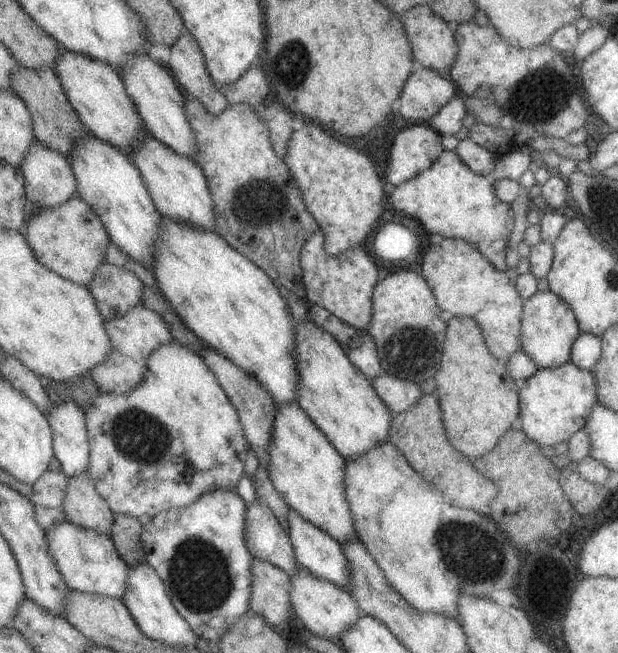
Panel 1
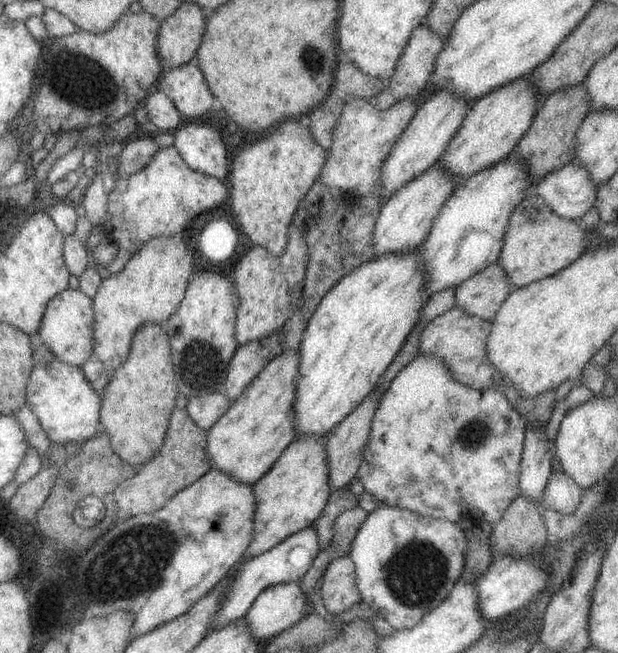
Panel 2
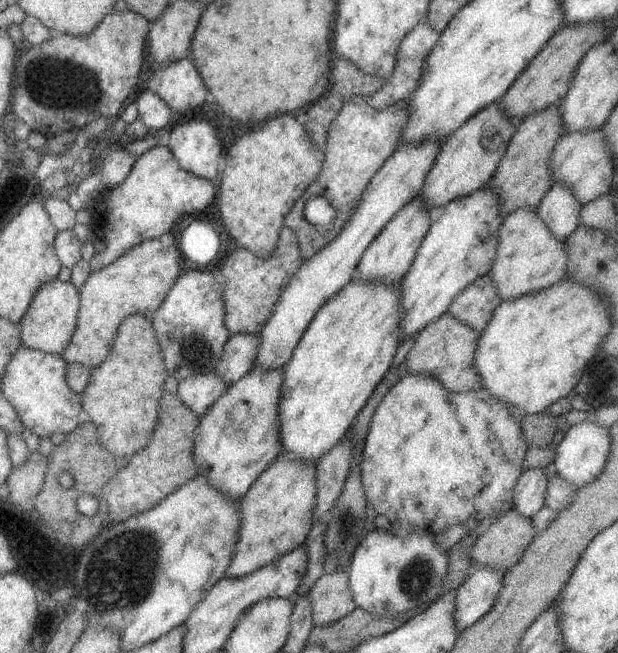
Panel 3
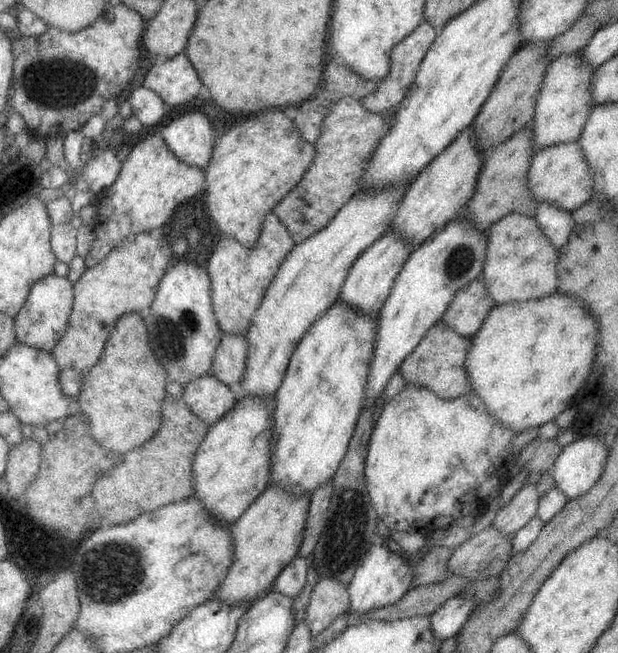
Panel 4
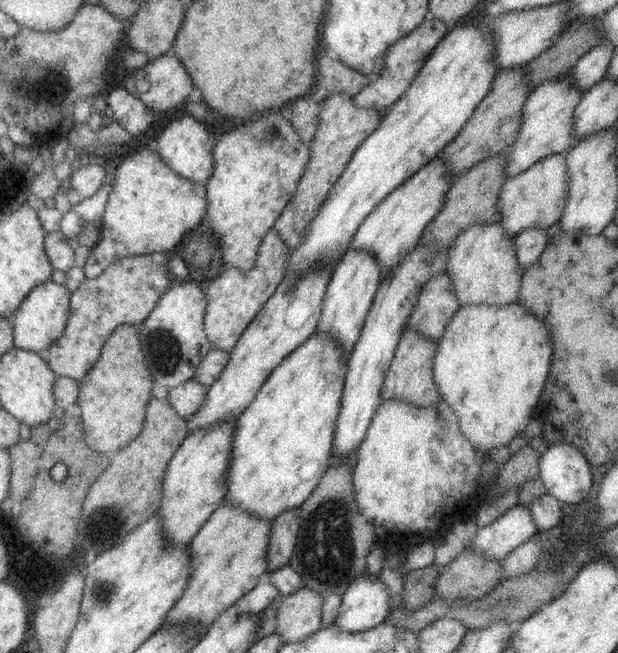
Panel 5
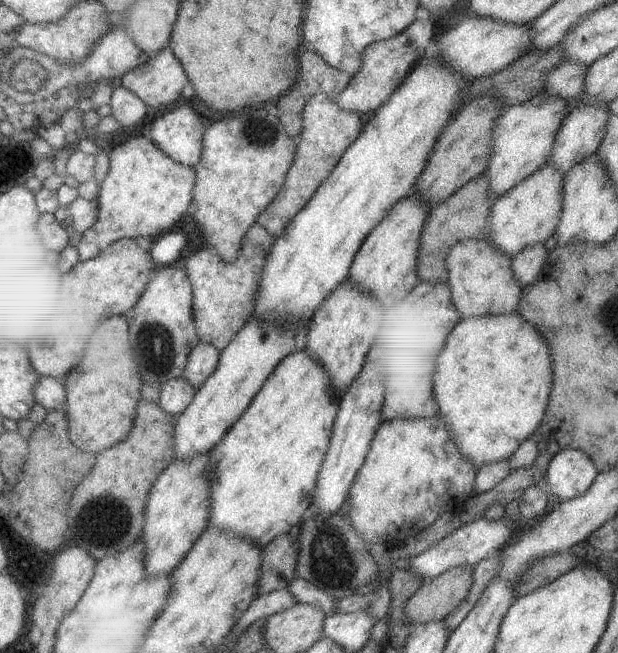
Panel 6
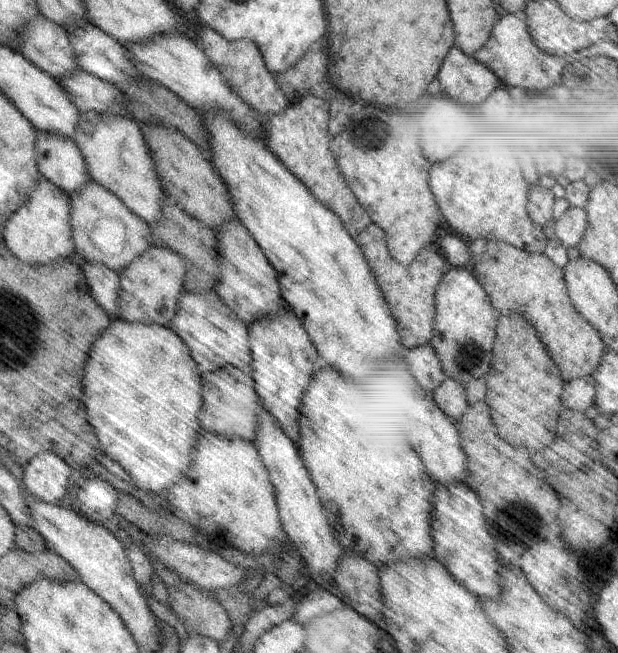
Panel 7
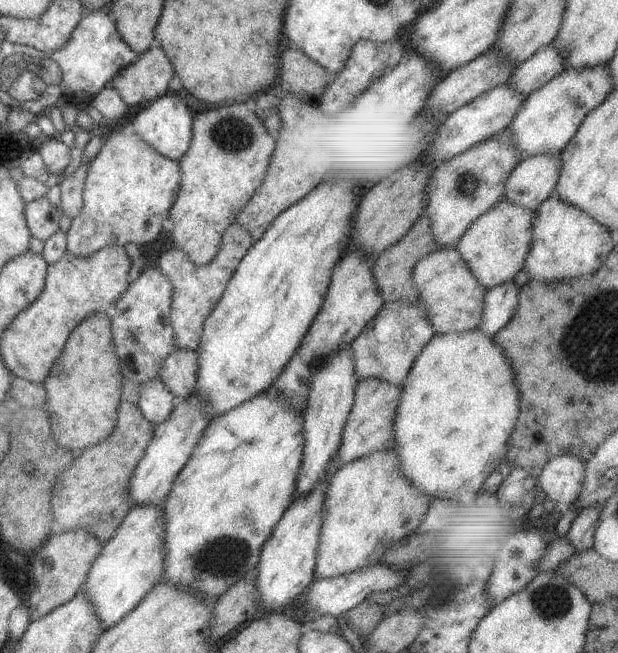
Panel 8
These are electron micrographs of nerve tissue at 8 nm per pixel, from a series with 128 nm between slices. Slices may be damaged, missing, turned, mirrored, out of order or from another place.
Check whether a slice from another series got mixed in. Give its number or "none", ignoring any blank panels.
none

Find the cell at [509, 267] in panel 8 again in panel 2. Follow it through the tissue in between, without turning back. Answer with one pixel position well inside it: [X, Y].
[604, 138]

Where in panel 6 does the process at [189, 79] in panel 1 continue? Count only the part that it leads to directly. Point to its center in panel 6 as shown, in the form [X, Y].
[386, 64]

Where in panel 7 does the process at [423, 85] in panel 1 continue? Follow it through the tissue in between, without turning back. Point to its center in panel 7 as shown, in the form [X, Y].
[463, 79]

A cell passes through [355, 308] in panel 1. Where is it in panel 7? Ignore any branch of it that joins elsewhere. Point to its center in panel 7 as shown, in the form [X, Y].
[410, 289]

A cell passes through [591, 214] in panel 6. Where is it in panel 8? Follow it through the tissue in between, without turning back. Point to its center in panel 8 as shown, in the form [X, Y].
[567, 244]

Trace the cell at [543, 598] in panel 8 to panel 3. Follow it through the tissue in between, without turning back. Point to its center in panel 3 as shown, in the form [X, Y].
[616, 576]

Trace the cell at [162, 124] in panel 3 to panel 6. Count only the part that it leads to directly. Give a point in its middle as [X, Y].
[127, 110]

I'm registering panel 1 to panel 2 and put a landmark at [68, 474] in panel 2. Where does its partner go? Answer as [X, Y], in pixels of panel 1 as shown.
[554, 469]

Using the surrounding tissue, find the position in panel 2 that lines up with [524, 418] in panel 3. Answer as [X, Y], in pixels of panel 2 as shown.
[518, 415]

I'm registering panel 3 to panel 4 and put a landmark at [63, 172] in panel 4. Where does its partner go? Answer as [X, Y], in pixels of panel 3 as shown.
[60, 171]

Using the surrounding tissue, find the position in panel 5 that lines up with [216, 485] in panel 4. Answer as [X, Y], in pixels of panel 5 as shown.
[197, 478]

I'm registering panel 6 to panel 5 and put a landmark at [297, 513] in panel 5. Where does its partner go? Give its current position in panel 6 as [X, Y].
[304, 516]

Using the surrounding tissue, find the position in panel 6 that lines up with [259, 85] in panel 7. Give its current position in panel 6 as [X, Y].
[358, 85]

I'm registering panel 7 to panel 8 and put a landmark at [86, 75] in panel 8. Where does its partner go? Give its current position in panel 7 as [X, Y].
[531, 75]

